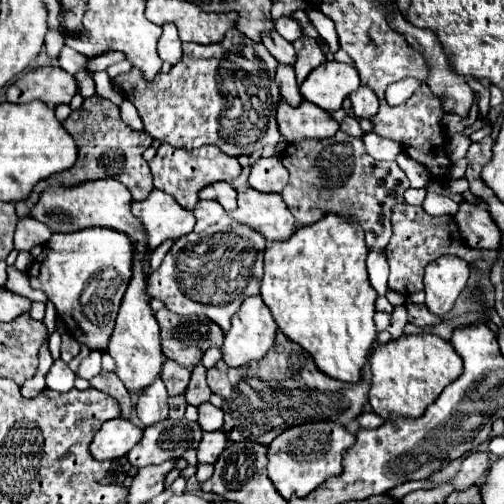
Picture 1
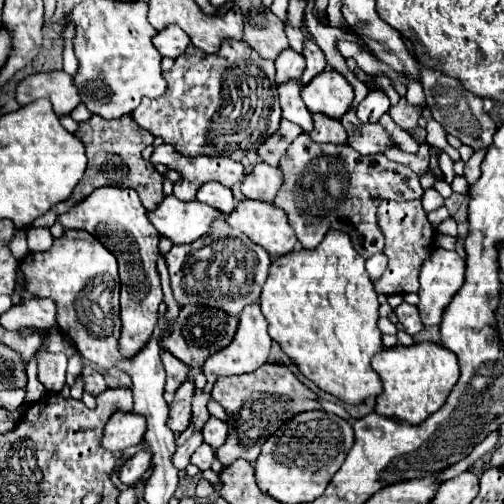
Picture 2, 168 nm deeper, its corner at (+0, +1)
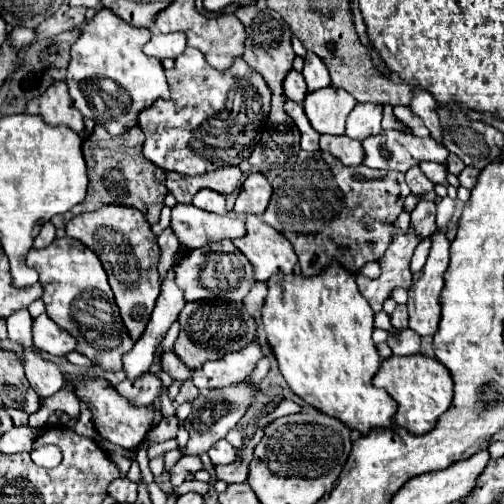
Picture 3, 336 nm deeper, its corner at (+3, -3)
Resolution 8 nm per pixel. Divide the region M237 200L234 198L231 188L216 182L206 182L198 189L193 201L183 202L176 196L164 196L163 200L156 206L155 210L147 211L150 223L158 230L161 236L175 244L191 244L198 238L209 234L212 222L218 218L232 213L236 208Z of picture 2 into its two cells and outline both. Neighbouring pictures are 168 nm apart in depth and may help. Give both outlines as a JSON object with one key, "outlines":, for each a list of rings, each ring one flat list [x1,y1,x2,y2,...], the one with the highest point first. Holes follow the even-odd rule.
{"outlines":[[[206,182,198,189,195,200,199,200,207,206,213,206,216,210,222,212,223,216,232,213,237,206,237,200,234,198,231,188,216,182]],[[164,196,163,200,156,206,155,210,147,211,150,223,158,230,161,236,165,236,168,240,175,244,191,244,198,238,209,234,212,222,218,218,224,218,222,212,207,206,199,200,183,202,178,200,176,196]]]}

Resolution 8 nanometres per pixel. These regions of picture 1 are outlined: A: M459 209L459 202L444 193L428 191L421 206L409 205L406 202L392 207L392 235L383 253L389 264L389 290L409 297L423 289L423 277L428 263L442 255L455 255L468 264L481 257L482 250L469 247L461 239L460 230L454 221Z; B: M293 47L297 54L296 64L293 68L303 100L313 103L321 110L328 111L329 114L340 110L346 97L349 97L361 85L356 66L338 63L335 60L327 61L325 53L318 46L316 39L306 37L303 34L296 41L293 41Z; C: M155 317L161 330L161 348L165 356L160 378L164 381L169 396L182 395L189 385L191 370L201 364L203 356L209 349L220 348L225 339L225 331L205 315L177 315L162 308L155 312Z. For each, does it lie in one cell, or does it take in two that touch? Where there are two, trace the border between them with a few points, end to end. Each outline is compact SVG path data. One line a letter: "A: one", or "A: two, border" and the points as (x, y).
A: two, border (420, 206), (430, 214), (448, 214), (453, 217)
B: two, border (326, 61), (318, 65), (299, 84)
C: two, border (165, 358), (169, 358), (190, 370)

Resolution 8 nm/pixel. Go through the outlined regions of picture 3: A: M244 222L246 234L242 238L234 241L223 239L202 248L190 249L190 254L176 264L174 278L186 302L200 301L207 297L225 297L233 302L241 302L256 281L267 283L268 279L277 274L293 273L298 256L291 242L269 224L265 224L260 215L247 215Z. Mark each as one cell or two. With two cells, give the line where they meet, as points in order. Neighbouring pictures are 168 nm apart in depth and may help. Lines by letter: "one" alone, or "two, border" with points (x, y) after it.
A: two, border (233, 241), (232, 243), (248, 260), (255, 281)

